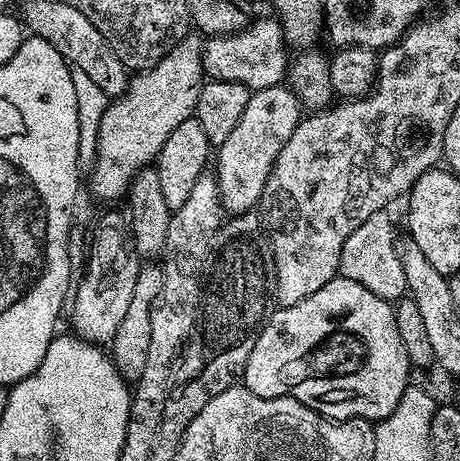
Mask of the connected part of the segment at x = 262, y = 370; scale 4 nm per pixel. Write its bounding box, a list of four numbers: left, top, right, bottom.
[242,275,410,421]

